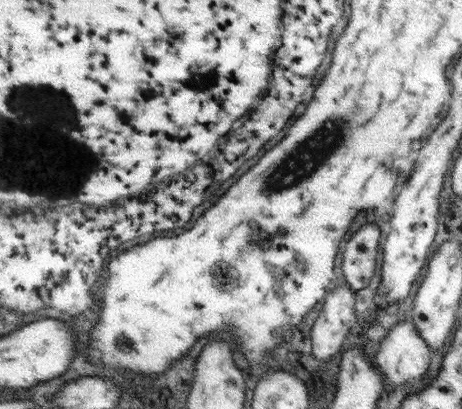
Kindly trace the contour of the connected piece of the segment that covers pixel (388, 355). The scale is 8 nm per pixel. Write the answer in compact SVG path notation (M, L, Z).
M411 317L406 318L404 322L400 322L398 326L394 326L388 332L388 336L383 338L378 347L378 353L374 355L374 368L386 378L386 382L390 384L392 390L406 386L406 384L420 382L428 370L428 364L430 364L430 348L422 340Z

